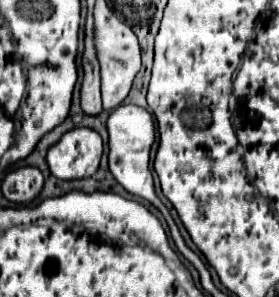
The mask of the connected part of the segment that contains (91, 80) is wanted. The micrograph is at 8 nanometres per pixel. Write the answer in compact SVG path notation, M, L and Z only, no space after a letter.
M90 28L86 32L86 50L82 56L82 66L84 66L84 82L82 82L82 90L80 90L82 110L90 116L96 116L102 112L100 64L96 60L96 46L90 40Z

